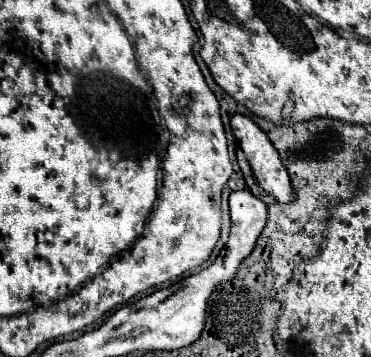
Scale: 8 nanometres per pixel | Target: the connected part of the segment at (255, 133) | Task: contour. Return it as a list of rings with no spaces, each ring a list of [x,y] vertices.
[[[236,114],[232,118],[232,132],[240,144],[240,150],[244,152],[244,158],[246,158],[250,170],[252,170],[252,176],[250,176],[252,180],[248,180],[250,192],[268,206],[276,204],[276,202],[288,204],[288,200],[292,200],[292,196],[294,196],[292,186],[290,186],[290,178],[286,172],[286,166],[282,164],[282,160],[280,160],[276,148],[270,144],[268,136],[248,116],[240,116],[240,114]]]

